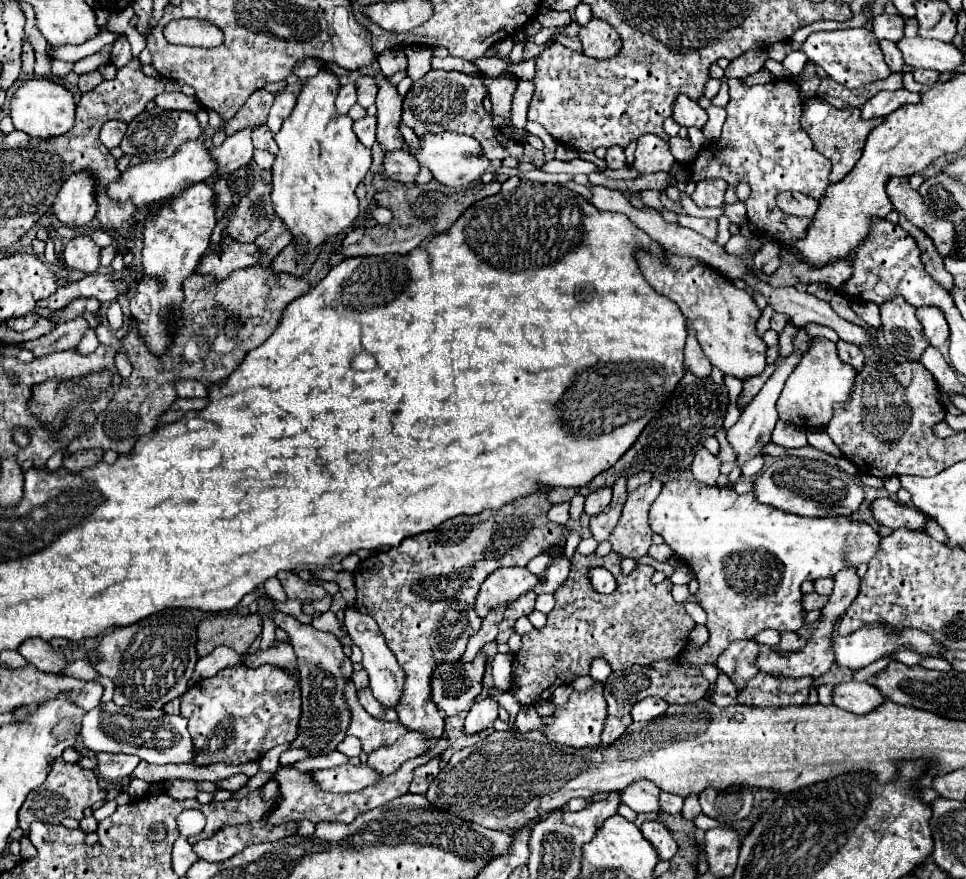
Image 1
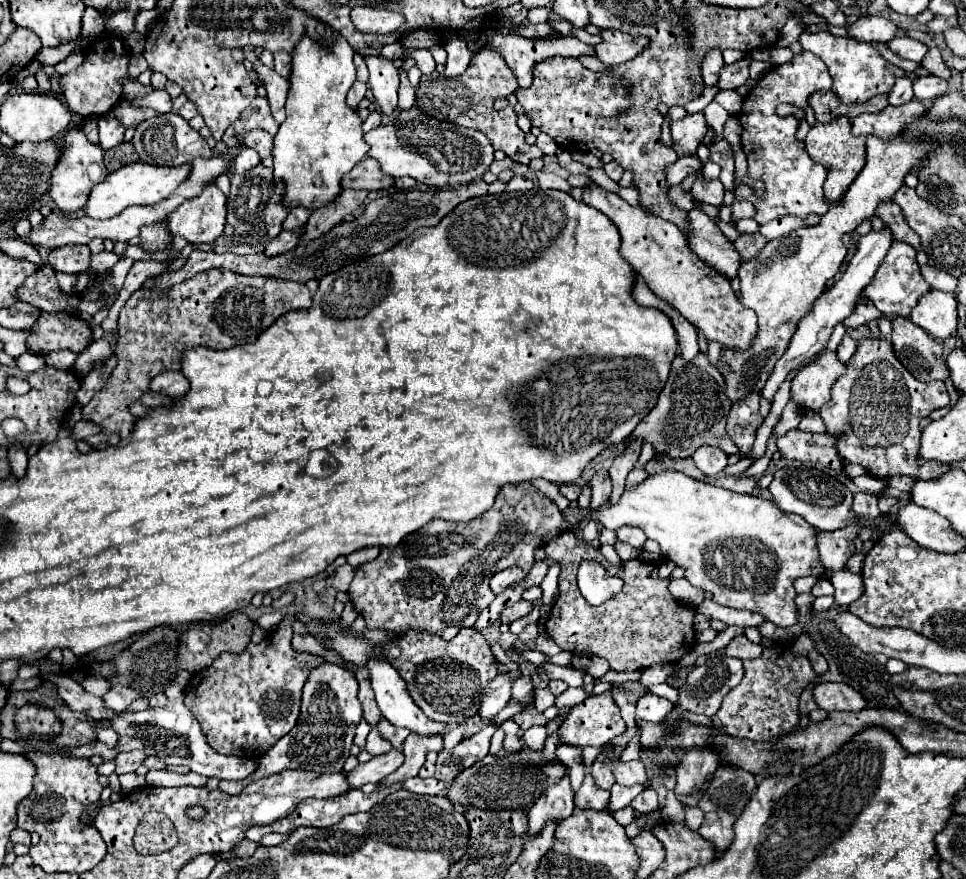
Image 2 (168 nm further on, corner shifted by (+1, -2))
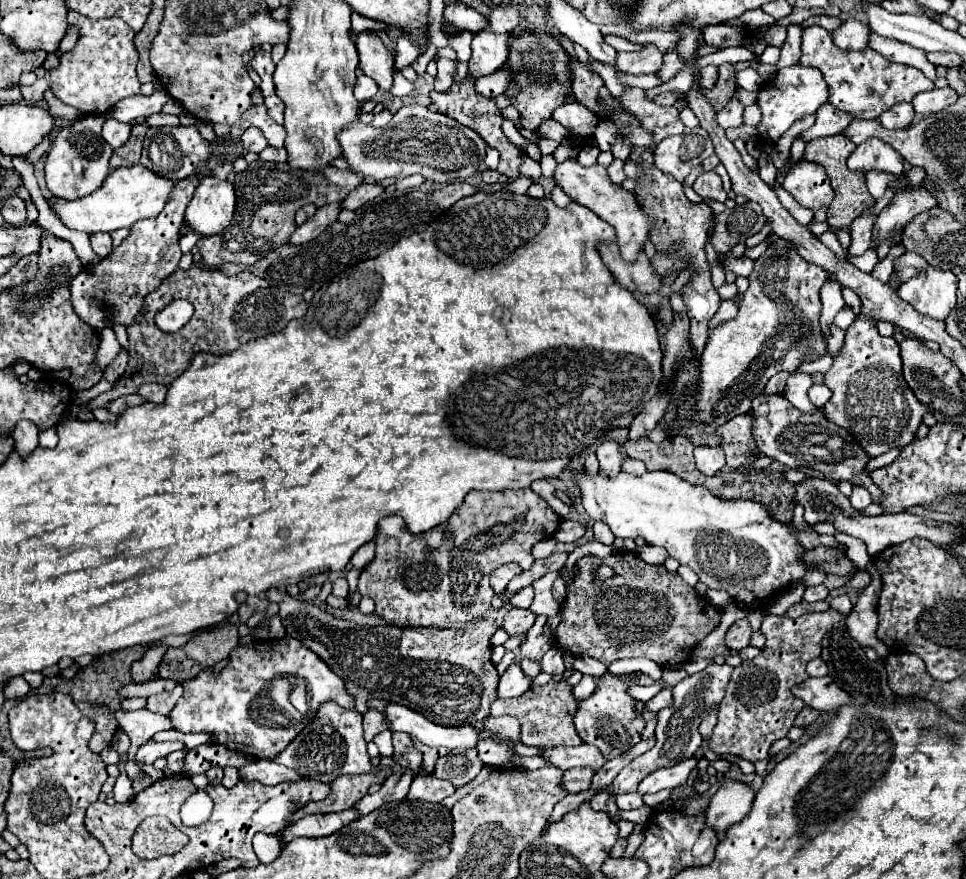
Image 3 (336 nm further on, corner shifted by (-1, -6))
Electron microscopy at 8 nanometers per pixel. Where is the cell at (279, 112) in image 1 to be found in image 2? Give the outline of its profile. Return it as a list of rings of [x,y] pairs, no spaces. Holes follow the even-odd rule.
[[[246,49],[244,53],[246,53],[246,59],[254,63],[254,69],[258,71],[260,81],[266,85],[266,91],[268,91],[266,97],[268,97],[268,101],[270,101],[272,117],[276,119],[278,125],[284,123],[284,119],[286,119],[286,115],[284,115],[284,103],[286,103],[288,87],[290,87],[290,85],[288,85],[288,79],[280,77],[276,71],[268,69],[268,67],[264,67],[264,65],[258,61],[258,57],[256,57],[256,53],[254,53],[252,49]]]

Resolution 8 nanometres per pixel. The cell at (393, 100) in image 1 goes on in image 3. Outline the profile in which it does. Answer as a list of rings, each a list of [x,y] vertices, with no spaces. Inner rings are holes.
[[[370,29],[356,35],[356,47],[360,53],[360,65],[358,67],[362,69],[362,73],[370,75],[378,83],[380,89],[388,91],[392,87],[392,77],[394,77],[392,51]]]

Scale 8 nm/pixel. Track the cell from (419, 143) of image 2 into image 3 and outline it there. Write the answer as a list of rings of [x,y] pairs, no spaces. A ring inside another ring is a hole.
[[[424,105],[402,107],[382,129],[364,125],[356,119],[338,133],[338,143],[342,147],[342,157],[352,171],[362,177],[372,177],[376,181],[410,177],[414,173],[420,173],[428,181],[446,183],[452,179],[472,177],[474,173],[486,169],[484,139],[476,131]]]

